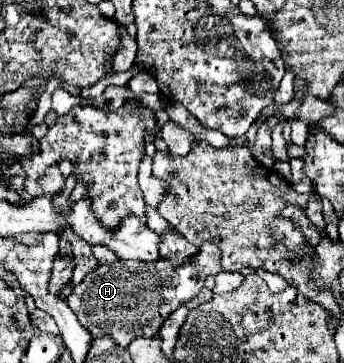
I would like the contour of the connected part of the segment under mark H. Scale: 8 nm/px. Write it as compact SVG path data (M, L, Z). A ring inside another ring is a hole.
M206 241L198 255L182 267L170 267L164 259L146 263L146 267L138 261L124 261L128 267L100 265L86 275L84 283L74 287L68 297L68 307L94 337L112 337L118 345L128 347L136 337L156 337L164 319L180 305L194 299L202 291L208 275L218 275L222 271L220 257L222 251L212 241Z

